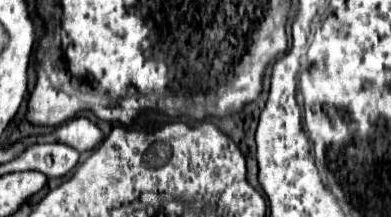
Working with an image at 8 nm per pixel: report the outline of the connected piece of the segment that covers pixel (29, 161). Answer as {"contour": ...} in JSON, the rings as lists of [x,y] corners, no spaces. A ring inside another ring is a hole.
{"contour":[[[32,145],[18,157],[18,171],[40,171],[48,179],[60,179],[78,165],[80,153],[68,145]]]}

